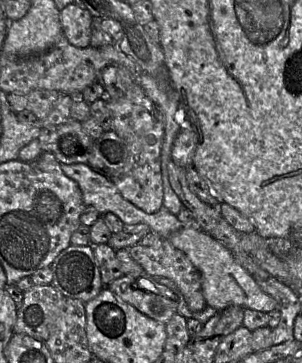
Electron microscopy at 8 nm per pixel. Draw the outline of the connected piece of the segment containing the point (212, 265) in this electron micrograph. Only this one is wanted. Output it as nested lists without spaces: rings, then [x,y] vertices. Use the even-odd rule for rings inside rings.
[[[184,226],[172,232],[167,240],[183,251],[201,275],[201,283],[207,305],[218,311],[230,306],[240,306],[262,312],[278,309],[276,300],[264,292],[254,277],[234,257],[230,249],[197,226]]]

